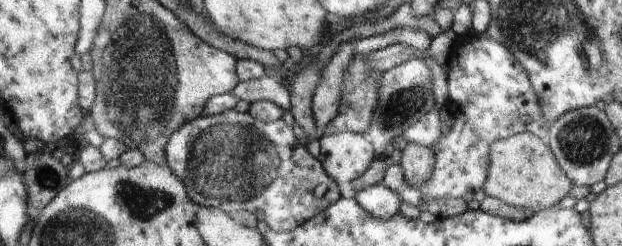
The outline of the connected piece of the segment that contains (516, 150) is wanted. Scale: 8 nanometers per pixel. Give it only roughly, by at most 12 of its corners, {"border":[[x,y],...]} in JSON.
{"border":[[530,132],[500,141],[484,193],[542,211],[572,188]]}

